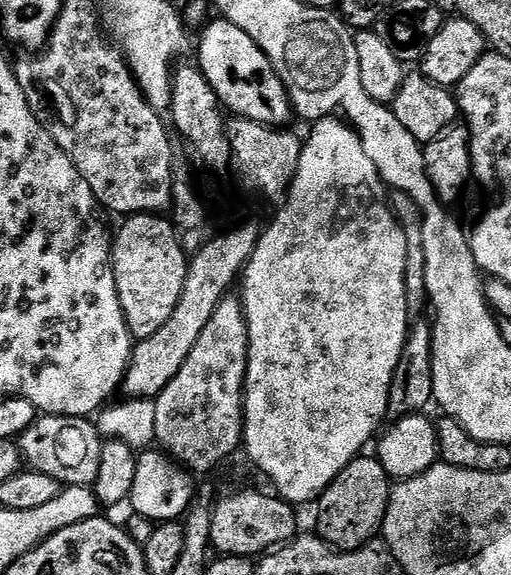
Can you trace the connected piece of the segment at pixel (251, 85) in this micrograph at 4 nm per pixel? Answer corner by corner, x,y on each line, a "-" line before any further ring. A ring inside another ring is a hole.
224,17
206,22
201,35
201,60
199,66
205,80
219,97
222,108
234,116
265,123
269,127
284,128
289,118
294,118
293,103
289,91
273,62
263,49
243,29

